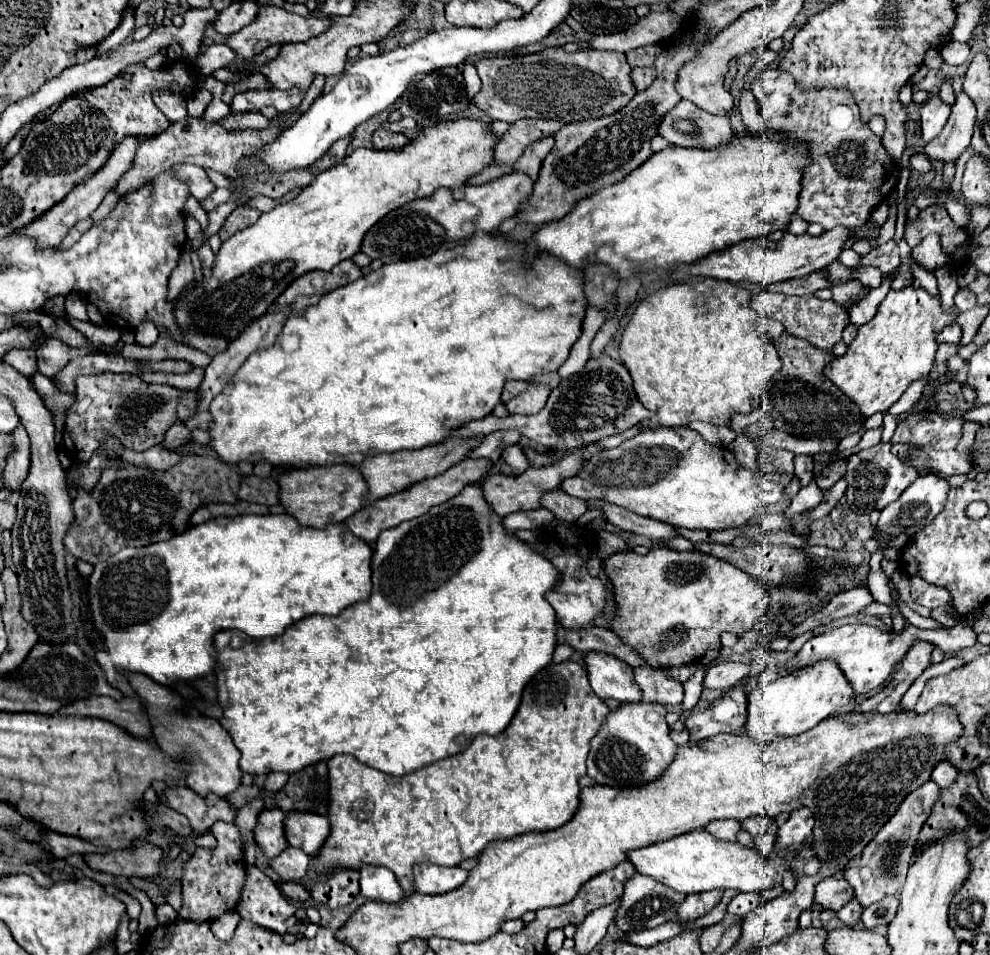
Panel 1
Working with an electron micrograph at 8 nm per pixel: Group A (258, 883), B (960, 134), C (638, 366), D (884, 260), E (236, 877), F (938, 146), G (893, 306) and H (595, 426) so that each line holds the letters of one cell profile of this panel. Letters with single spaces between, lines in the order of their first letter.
A
B F
C
D
E
G
H

